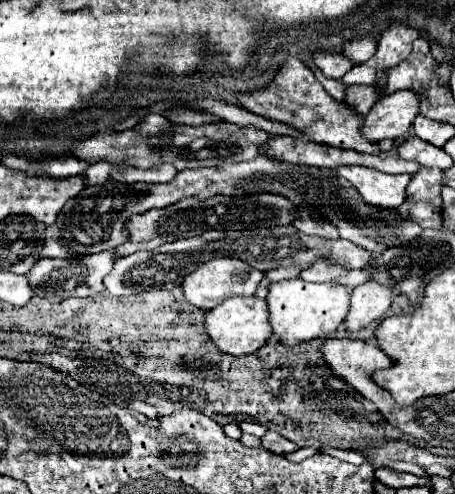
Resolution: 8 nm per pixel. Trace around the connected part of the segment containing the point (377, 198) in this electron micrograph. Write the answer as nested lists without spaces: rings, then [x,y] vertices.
[[[348,165],[348,167],[336,167],[336,175],[348,179],[352,187],[360,193],[360,197],[376,207],[398,207],[406,199],[406,185],[410,183],[410,175],[390,175],[380,173],[376,169],[360,167],[360,165]]]

